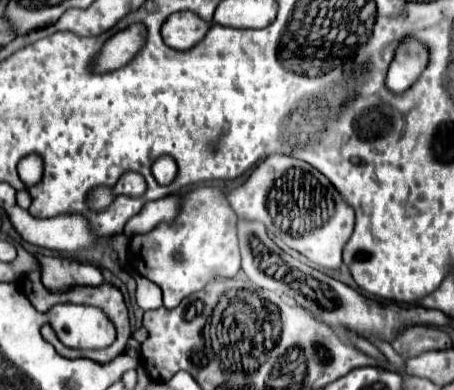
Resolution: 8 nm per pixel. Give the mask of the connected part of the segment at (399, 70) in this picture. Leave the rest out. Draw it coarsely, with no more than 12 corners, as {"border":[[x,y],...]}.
{"border":[[417,39],[397,47],[387,89],[405,93],[427,65],[427,47]]}

